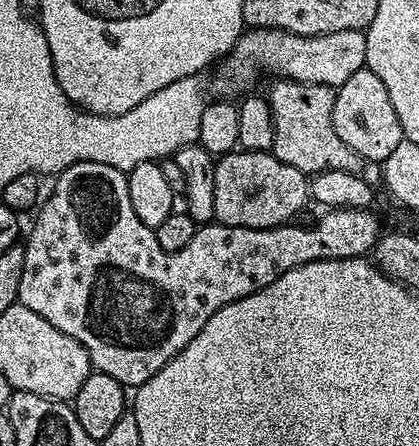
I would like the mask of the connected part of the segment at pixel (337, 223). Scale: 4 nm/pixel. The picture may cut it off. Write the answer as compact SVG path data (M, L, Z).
M82 160L73 166L64 168L54 177L54 180L55 189L52 190L51 197L48 200L46 197L42 201L41 207L38 209L38 212L40 211L39 217L36 218L35 225L32 226L27 240L25 236L23 244L25 270L21 270L19 303L29 306L29 310L34 310L36 314L41 314L41 318L45 318L45 322L57 326L57 330L61 330L61 334L69 334L77 342L81 342L81 346L85 346L85 350L89 354L94 371L104 372L117 378L117 382L121 382L131 390L140 388L142 384L149 382L149 378L153 378L153 374L157 374L157 370L164 368L174 356L181 350L185 350L185 346L189 346L189 342L193 342L193 338L197 338L201 326L205 326L205 322L209 322L209 318L213 318L213 314L217 314L217 310L221 310L249 294L259 292L281 274L293 270L298 264L308 264L314 260L344 260L358 256L366 257L374 249L381 235L379 220L374 216L373 211L366 208L332 208L324 211L324 216L312 228L291 228L295 226L261 229L234 228L228 224L212 222L196 227L193 242L189 242L189 246L185 246L185 250L166 252L161 250L161 242L157 242L155 229L145 226L145 222L141 222L141 218L137 218L137 214L133 214L133 202L129 202L127 173L117 170L113 166L105 166L105 162Z

